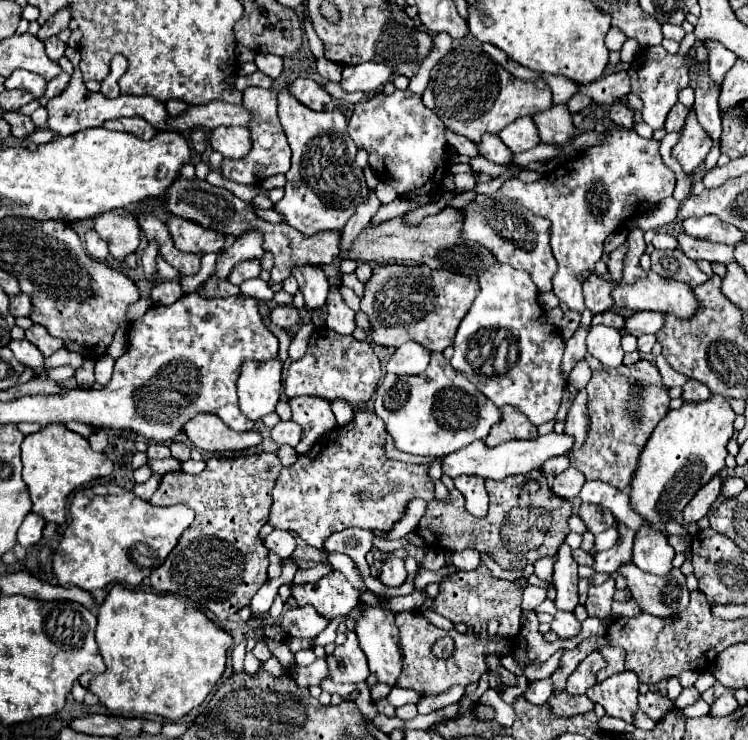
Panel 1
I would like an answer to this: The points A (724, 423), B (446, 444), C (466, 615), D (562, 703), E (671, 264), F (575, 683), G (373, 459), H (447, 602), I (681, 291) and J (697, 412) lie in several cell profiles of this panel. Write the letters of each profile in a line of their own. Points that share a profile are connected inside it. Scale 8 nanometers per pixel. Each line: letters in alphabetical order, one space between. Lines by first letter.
A J
B
C H
D
E
F
G
I

